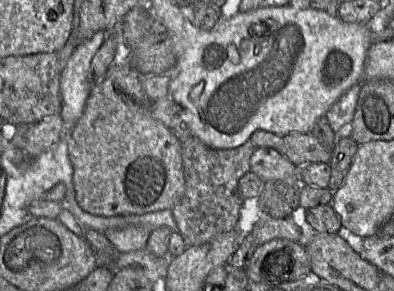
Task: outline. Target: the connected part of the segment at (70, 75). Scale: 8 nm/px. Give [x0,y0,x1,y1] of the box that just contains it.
[60,31,109,123]

